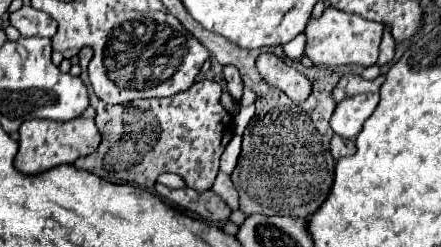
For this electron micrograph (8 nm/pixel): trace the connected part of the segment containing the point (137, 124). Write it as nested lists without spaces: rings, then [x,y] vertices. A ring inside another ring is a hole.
[[[91,48],[79,52],[81,80],[89,88],[91,106],[95,108],[95,124],[101,134],[99,148],[73,164],[81,170],[93,172],[95,176],[109,182],[129,182],[141,188],[151,188],[159,174],[173,172],[185,180],[189,188],[205,192],[211,188],[217,172],[219,158],[233,136],[233,118],[227,114],[220,100],[222,87],[214,80],[195,82],[189,90],[167,98],[139,99],[129,104],[111,106],[95,96],[87,78],[87,64],[93,56]],[[227,120],[227,126],[223,122]],[[161,136],[161,144],[159,144]]]

